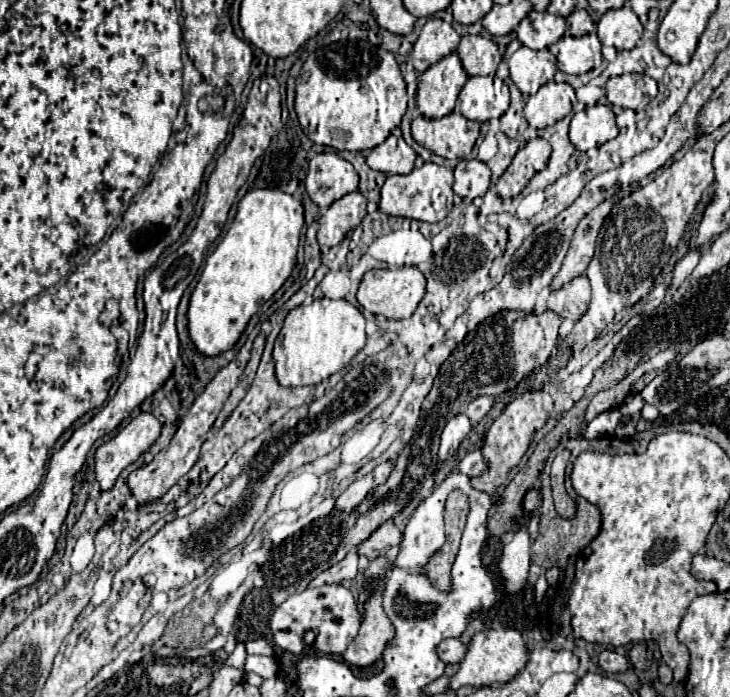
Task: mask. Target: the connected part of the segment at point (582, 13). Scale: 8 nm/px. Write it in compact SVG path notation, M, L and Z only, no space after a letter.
M574 10L566 18L566 34L568 36L586 36L596 30L590 14L586 10Z

